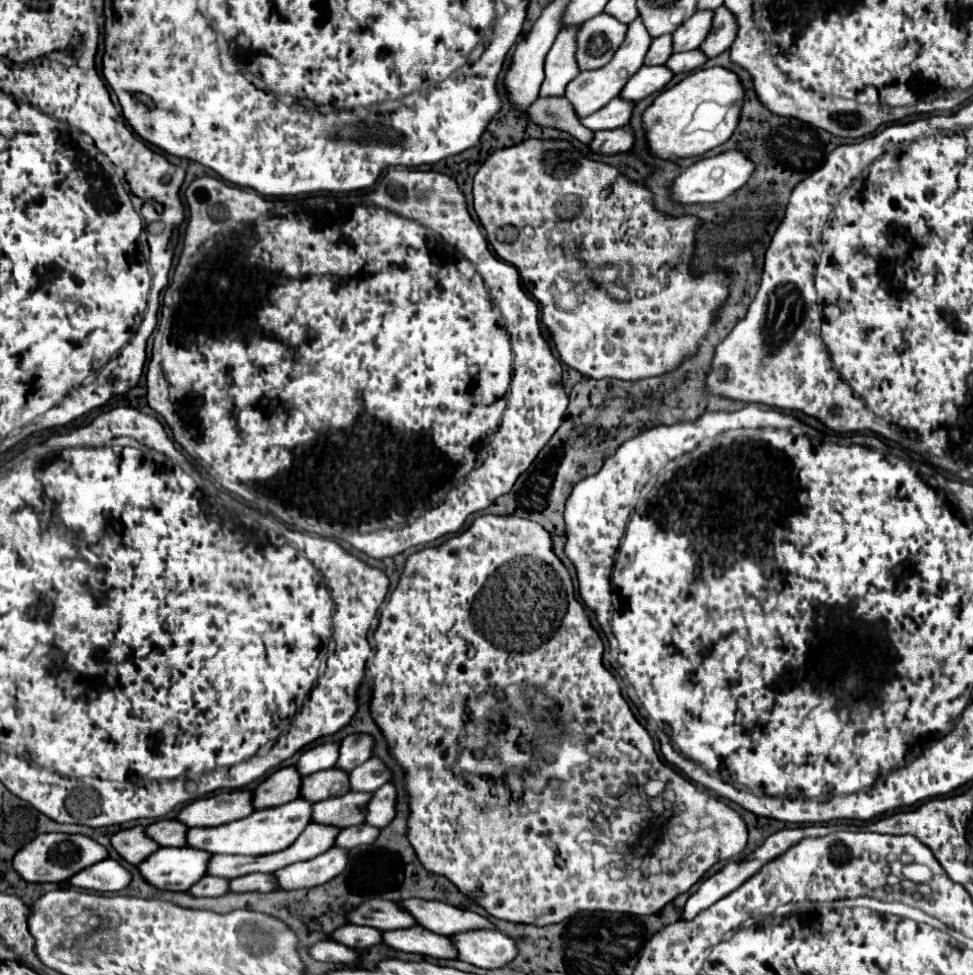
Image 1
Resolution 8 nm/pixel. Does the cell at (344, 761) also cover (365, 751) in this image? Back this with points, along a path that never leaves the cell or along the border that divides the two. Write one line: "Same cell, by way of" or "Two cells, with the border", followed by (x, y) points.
Same cell, by way of (353, 751)

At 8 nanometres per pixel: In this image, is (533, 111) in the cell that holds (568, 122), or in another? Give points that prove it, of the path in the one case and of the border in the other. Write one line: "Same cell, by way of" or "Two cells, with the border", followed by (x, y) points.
Same cell, by way of (550, 120)

